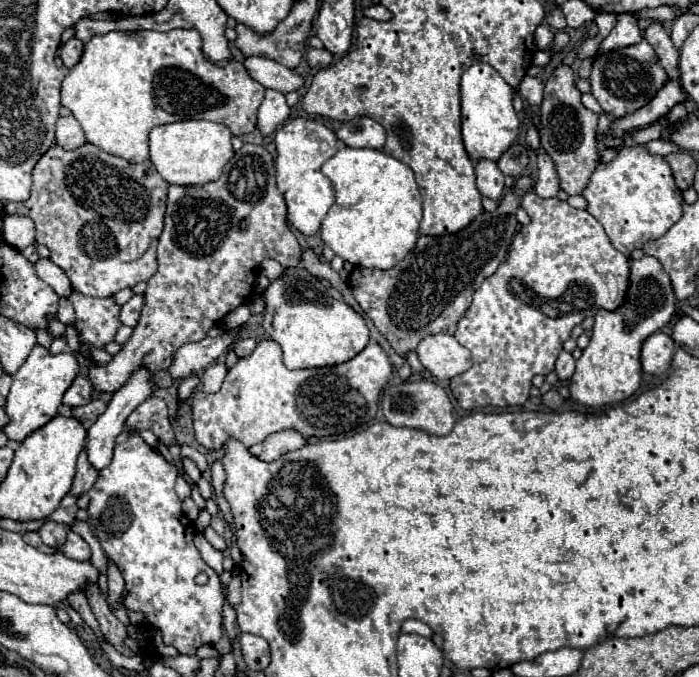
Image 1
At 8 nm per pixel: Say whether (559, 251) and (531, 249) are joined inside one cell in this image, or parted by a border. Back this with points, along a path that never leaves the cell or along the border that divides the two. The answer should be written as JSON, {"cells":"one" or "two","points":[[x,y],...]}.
{"cells":"one","points":[[544,241]]}

